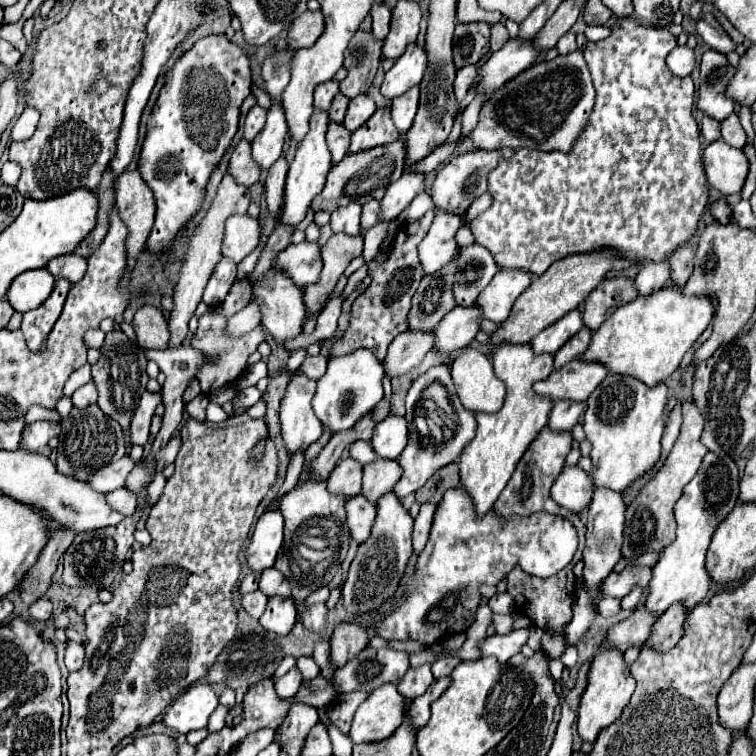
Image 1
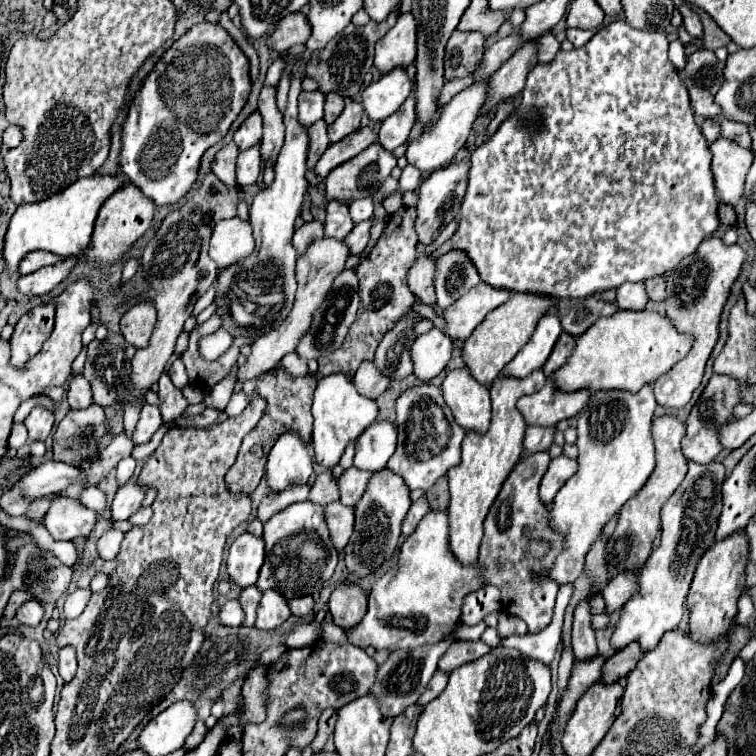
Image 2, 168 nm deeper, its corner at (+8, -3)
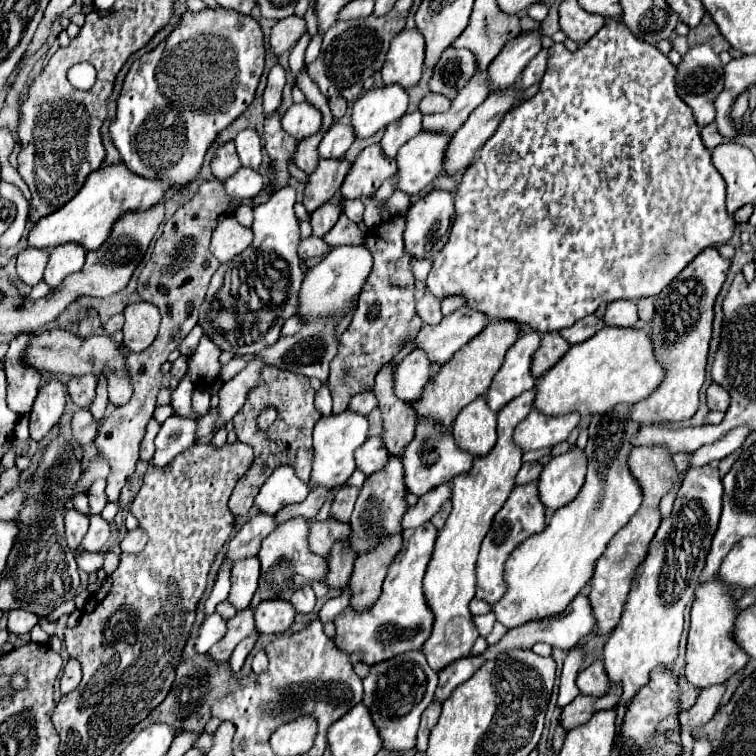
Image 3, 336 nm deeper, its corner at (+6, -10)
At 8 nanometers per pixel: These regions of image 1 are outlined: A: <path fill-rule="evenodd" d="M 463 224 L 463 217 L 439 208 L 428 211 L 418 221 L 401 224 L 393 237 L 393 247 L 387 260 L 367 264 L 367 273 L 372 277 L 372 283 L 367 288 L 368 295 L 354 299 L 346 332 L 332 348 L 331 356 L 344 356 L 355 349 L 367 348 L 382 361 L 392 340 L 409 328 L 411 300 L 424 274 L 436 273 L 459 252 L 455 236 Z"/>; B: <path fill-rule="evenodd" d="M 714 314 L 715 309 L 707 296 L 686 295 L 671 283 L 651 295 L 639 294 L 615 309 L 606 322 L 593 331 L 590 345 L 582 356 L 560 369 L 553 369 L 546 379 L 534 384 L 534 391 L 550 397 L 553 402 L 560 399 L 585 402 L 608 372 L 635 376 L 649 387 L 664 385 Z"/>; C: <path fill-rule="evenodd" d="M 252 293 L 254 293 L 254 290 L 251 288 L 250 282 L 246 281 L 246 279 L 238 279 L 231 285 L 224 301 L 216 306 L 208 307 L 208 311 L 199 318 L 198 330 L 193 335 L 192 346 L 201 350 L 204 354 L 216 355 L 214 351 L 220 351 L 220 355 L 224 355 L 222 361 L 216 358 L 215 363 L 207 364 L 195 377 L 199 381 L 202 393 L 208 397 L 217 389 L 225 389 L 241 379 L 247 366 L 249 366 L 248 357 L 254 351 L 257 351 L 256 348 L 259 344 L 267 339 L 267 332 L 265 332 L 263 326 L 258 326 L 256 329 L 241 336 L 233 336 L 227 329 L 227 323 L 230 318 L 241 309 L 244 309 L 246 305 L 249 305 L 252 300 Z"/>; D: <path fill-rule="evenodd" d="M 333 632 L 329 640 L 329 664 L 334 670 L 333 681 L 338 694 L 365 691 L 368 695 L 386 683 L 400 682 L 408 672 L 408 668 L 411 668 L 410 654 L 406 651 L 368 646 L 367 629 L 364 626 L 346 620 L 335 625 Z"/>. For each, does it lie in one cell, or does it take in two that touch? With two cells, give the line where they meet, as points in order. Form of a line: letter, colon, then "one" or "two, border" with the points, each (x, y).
A: two, border (435, 210), (426, 235), (416, 246), (424, 273)
B: two, border (580, 356), (586, 360), (597, 360), (603, 363), (608, 371)
C: one
D: two, border (367, 646), (344, 666), (334, 671)

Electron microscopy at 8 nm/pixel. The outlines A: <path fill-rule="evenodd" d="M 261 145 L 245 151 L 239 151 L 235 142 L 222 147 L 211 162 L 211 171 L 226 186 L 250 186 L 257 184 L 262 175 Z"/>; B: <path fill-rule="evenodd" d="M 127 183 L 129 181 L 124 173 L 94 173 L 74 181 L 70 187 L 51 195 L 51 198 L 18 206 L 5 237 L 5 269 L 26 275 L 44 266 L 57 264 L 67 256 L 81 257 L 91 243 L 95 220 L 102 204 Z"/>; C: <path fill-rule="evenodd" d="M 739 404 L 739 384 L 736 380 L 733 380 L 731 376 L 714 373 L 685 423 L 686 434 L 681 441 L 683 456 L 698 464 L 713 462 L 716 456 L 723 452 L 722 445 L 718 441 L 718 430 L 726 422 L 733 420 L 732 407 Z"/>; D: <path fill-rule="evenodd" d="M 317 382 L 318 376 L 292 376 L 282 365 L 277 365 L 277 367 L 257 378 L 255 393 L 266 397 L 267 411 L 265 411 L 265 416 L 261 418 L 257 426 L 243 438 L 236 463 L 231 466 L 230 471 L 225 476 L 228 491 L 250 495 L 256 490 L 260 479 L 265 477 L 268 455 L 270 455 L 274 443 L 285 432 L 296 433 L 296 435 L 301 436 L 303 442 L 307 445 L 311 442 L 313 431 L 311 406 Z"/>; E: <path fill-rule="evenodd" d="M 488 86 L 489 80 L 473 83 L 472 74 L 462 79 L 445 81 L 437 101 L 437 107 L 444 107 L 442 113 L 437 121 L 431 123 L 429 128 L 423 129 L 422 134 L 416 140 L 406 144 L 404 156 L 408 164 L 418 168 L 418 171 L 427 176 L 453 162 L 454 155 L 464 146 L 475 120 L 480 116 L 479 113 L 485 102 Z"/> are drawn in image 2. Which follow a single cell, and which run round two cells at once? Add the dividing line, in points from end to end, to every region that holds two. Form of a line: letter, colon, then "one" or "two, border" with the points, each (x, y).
A: two, border (239, 151), (235, 165), (235, 182), (237, 184)
B: two, border (61, 258), (51, 251), (35, 249), (28, 252), (19, 261), (17, 270)
C: one
D: one
E: two, border (473, 83), (460, 91), (443, 106)

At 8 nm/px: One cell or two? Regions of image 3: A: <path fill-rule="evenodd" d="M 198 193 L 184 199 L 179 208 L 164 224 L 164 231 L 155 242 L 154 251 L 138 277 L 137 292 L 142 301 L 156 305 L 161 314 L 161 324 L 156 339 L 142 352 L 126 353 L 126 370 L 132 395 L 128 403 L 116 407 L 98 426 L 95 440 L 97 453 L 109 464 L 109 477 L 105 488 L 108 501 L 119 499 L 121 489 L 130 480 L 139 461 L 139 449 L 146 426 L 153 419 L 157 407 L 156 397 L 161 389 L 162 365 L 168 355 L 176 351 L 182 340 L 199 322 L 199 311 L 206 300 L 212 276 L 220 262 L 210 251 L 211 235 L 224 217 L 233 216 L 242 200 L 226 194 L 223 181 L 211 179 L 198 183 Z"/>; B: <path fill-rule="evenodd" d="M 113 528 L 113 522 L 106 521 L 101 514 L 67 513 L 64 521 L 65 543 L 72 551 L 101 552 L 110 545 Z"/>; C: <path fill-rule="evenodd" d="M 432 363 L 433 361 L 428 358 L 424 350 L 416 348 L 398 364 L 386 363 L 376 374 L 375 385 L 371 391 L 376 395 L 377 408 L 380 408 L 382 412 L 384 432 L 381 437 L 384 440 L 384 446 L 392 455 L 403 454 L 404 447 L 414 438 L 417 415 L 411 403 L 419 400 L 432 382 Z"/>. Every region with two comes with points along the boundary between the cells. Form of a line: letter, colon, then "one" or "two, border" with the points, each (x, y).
A: one
B: two, border (89, 516), (87, 531), (78, 544), (79, 549)
C: two, border (397, 364), (392, 373), (392, 390), (398, 397), (410, 403)

